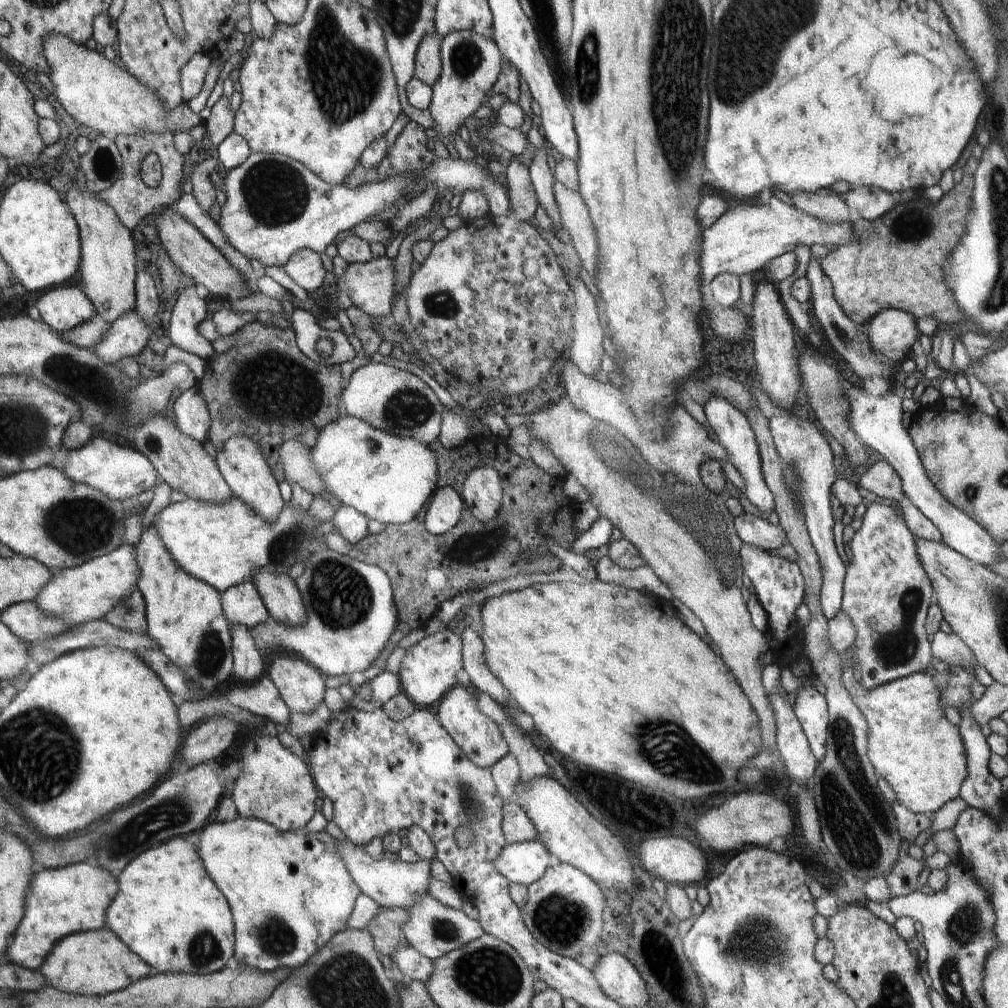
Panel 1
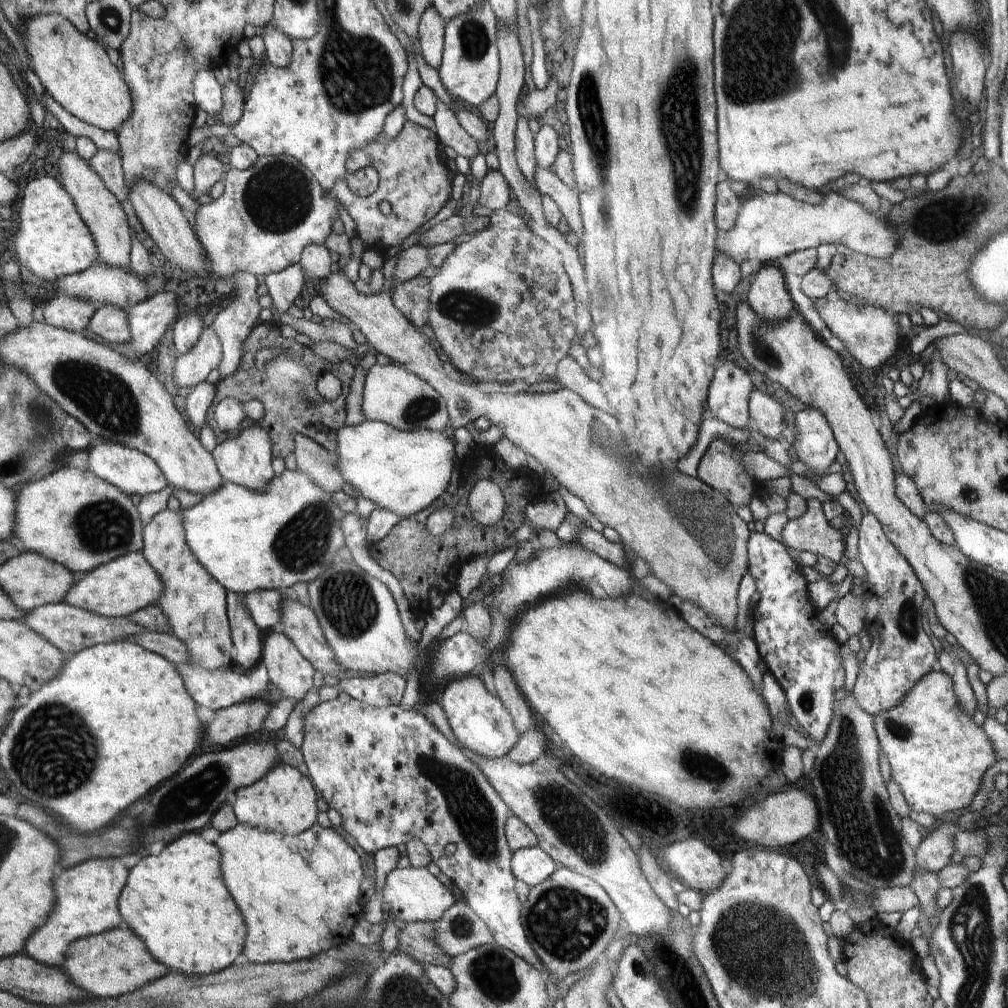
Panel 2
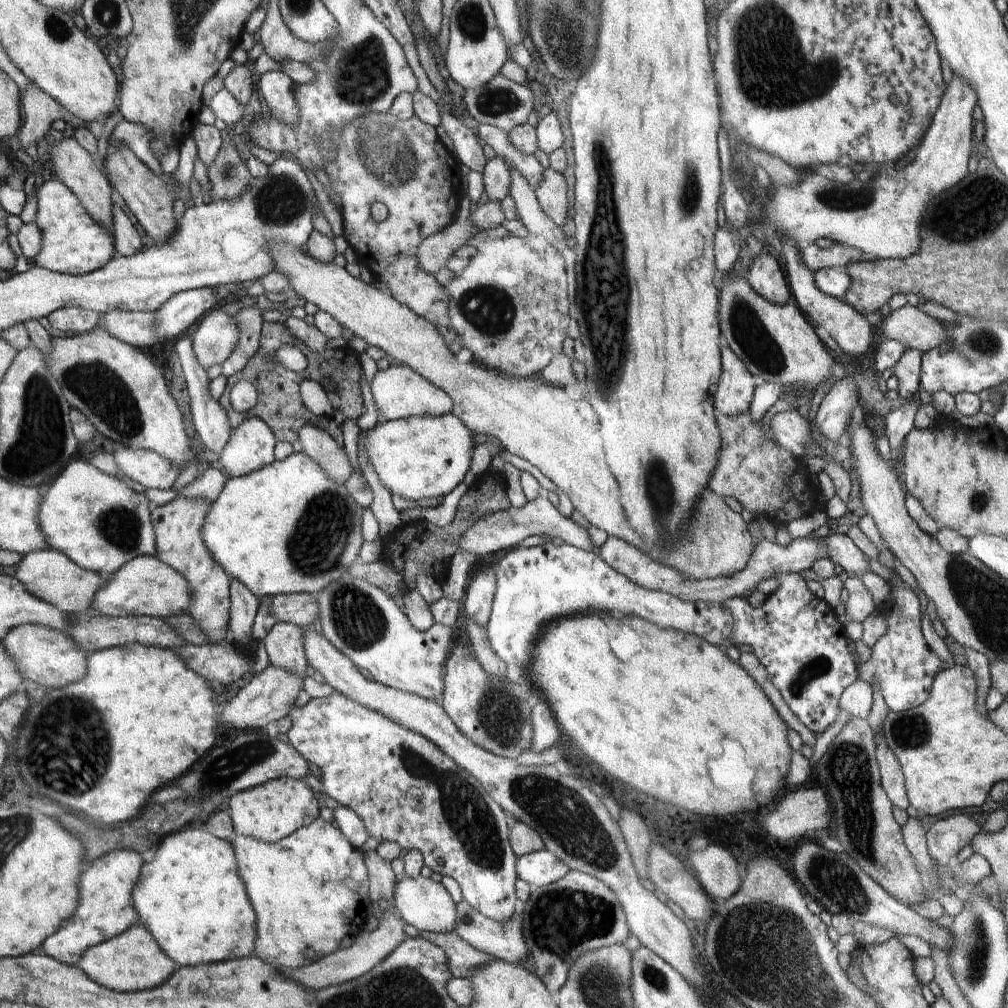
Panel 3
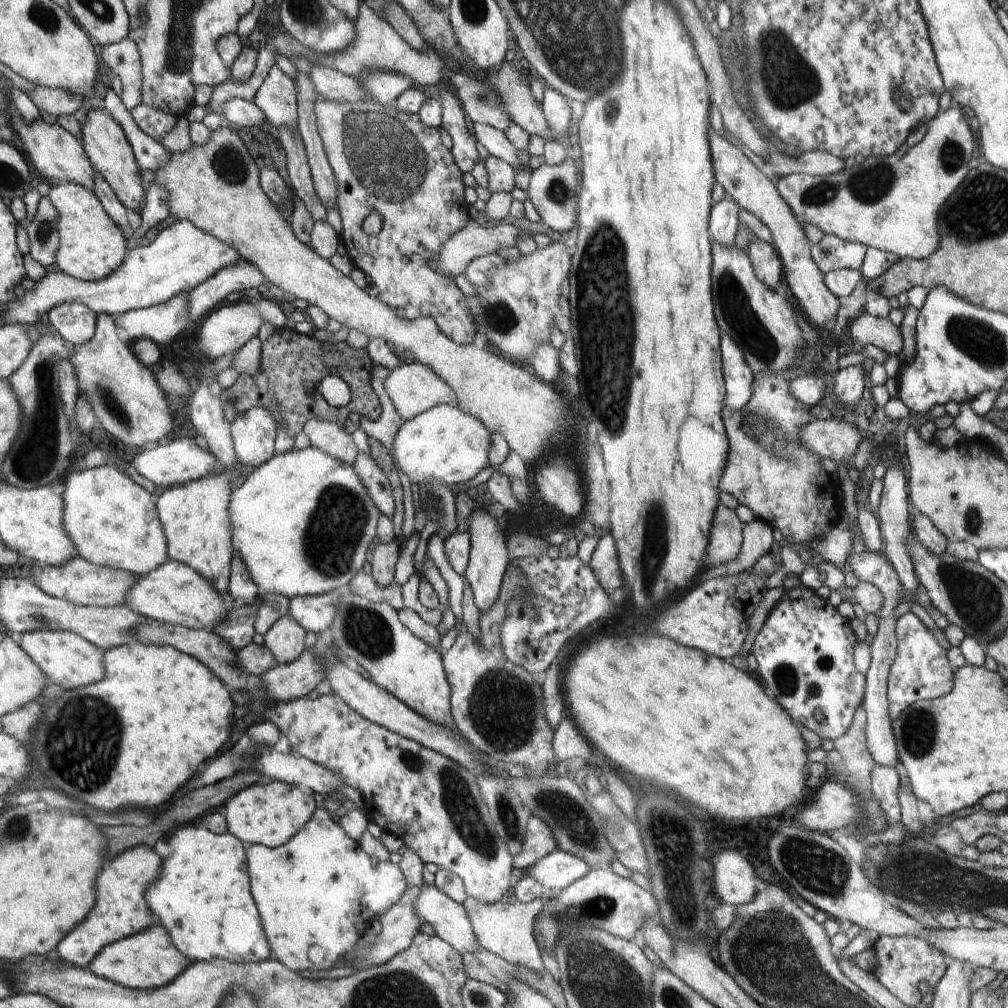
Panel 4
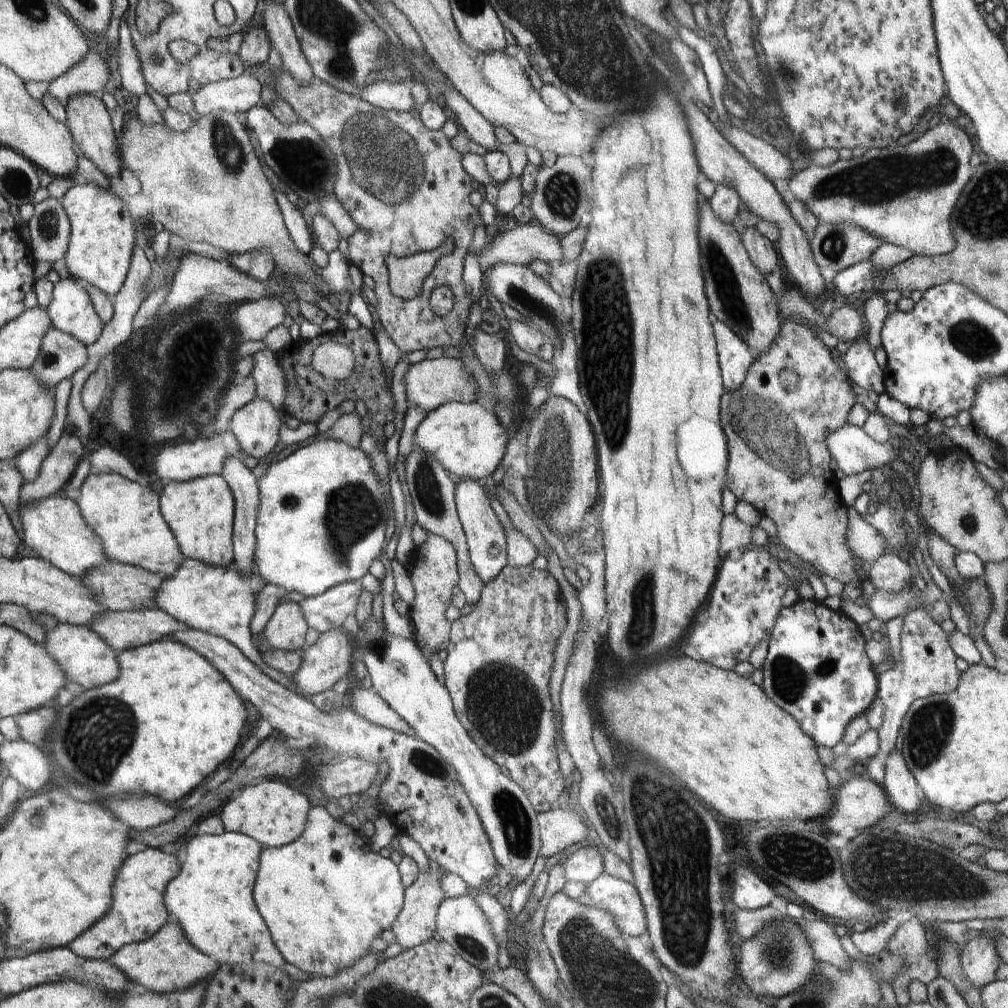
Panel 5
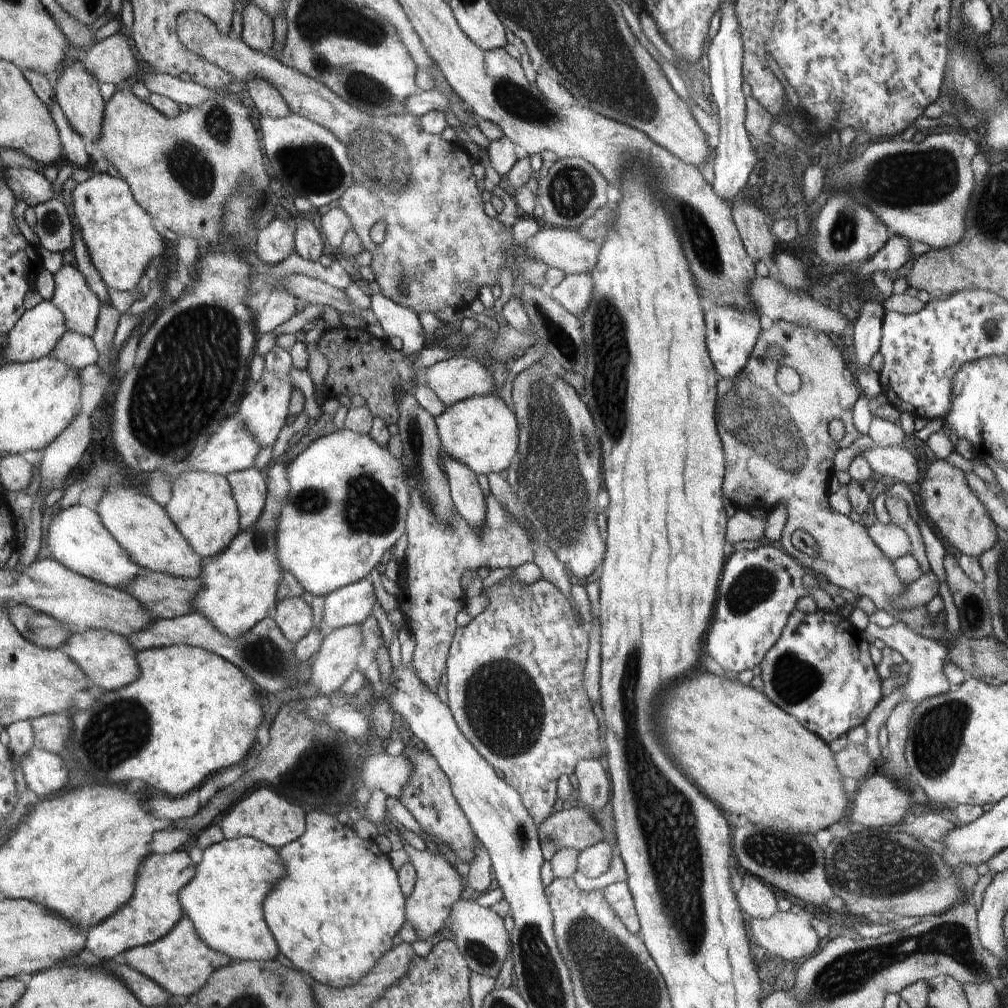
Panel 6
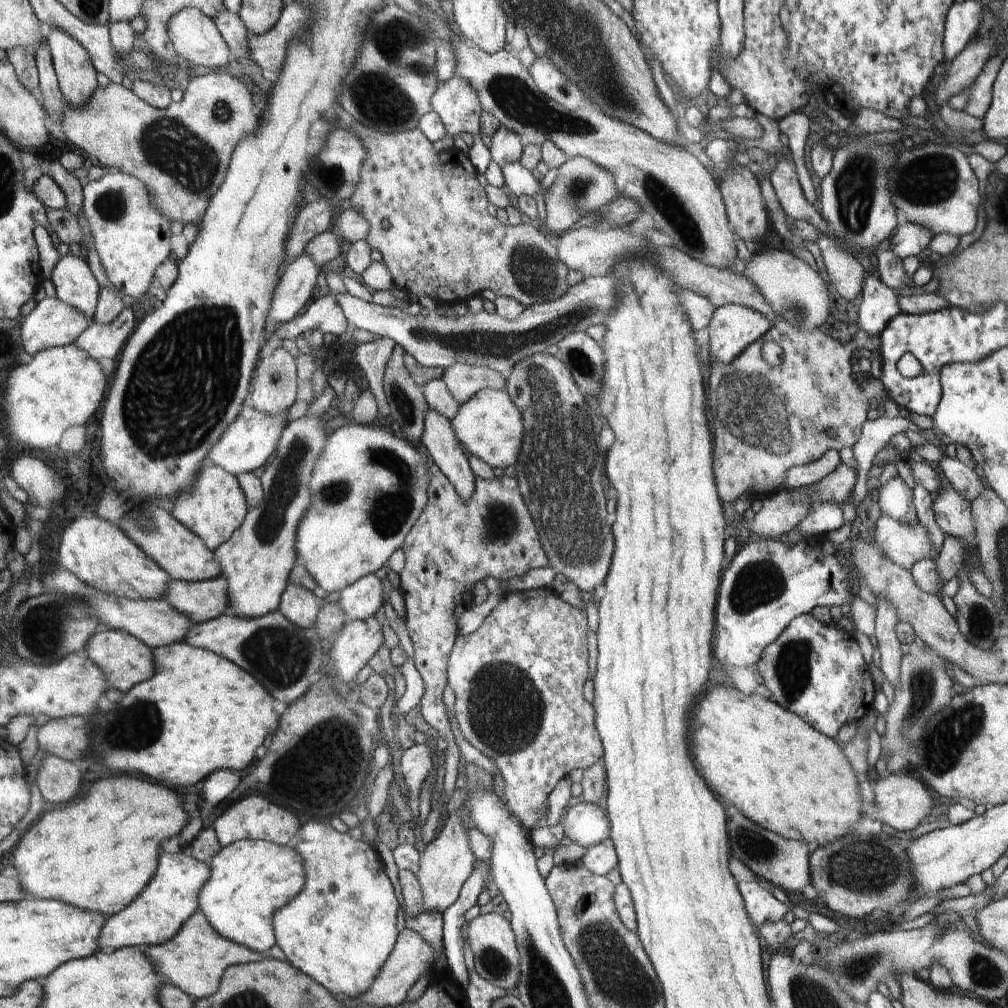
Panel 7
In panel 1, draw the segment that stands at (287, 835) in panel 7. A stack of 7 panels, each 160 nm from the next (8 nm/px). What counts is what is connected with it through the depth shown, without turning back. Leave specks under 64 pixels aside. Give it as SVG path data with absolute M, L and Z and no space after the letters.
M258 734L250 740L242 752L242 766L238 778L234 781L232 788L232 797L240 817L263 820L270 823L279 831L304 830L306 824L312 820L316 814L316 798L320 795L313 776L310 774L308 764L296 754L290 752L282 746L282 743L276 737L263 738Z

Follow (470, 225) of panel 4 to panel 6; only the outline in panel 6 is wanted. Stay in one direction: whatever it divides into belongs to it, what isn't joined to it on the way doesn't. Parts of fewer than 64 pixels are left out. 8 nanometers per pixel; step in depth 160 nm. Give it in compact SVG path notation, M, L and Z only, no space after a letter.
M539 230L522 246L538 262L558 268L567 275L591 273L597 263L600 246L583 237L578 230Z

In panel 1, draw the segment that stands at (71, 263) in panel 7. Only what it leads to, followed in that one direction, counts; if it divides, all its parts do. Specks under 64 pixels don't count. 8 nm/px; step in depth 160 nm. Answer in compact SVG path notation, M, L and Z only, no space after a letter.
M55 286L48 292L40 292L35 306L40 311L42 320L60 334L88 322L96 313L92 301L76 286Z

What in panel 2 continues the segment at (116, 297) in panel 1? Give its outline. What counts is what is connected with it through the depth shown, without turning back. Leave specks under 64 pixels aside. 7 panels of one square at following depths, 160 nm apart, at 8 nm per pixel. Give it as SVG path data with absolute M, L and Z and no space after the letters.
M76 151L62 153L58 166L62 178L61 185L72 197L78 214L90 229L97 246L99 261L130 271L131 228L127 221L128 214L122 208L121 202L106 188L99 174Z

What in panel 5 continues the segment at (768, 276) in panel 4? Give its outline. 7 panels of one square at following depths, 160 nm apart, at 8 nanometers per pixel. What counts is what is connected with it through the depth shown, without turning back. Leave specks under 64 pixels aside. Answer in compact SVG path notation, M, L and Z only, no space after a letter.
M750 226L743 230L741 234L742 244L749 254L754 266L764 275L774 270L778 264L778 254L776 249L765 236L760 234L756 227Z

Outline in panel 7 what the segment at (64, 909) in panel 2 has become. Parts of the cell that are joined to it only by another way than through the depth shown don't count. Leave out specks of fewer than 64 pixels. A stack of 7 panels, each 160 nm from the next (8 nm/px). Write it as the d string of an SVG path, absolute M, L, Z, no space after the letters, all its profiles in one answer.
M160 851L154 878L129 906L104 922L98 936L98 951L144 948L168 942L178 934L182 924L198 911L198 890L208 882L208 878L208 865L194 859L192 855Z

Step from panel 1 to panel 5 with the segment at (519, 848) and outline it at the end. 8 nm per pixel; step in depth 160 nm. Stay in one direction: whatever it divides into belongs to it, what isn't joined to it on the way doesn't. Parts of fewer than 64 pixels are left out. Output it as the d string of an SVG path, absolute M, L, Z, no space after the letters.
M596 846L579 848L564 860L565 877L568 881L587 885L596 880L605 870L602 852Z

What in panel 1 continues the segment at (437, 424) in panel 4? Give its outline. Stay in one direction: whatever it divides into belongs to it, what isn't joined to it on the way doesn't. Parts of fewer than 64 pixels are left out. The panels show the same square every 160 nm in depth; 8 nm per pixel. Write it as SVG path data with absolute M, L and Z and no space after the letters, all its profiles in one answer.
M342 416L325 426L310 450L326 491L337 496L344 505L358 509L369 520L387 525L409 523L438 489L436 455L426 443L388 434L356 417Z

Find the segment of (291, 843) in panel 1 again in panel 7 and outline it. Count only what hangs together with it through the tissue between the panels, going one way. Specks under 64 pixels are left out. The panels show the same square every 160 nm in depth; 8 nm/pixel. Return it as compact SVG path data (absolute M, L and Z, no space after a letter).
M308 822L301 826L300 842L294 850L302 858L304 888L286 906L272 916L276 944L286 955L287 962L310 976L336 998L358 998L364 994L390 957L396 945L398 898L386 875L385 864L371 843L354 840L342 834L328 822Z

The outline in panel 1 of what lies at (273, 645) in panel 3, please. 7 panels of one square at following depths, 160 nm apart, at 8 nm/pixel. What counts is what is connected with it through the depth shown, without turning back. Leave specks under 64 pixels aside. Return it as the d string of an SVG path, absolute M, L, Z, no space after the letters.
M274 656L267 673L291 712L304 714L312 712L318 707L320 701L324 701L326 685L324 685L321 674L317 668L304 659L300 660L300 658L291 658L290 656Z

